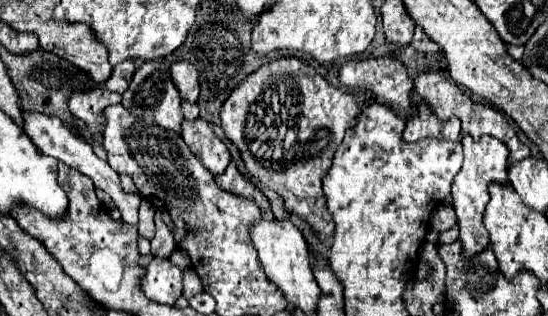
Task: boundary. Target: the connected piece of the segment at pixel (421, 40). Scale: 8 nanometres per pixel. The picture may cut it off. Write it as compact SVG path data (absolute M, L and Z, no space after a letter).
M415 27L415 37L413 37L411 45L413 45L417 51L423 51L423 53L441 51L441 47L439 47L435 41L431 41L431 39L425 35L425 31L423 31L421 27Z

